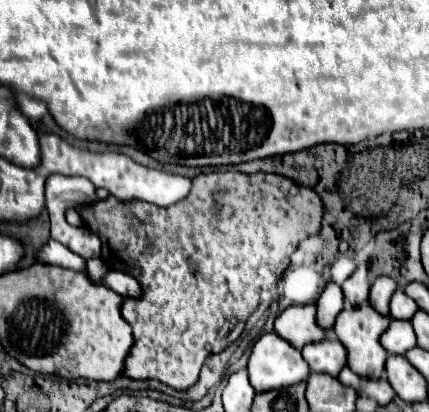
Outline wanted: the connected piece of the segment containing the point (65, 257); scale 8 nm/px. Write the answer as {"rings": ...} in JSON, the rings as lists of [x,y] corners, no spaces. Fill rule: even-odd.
{"rings":[[[47,240],[47,242],[39,248],[35,260],[41,262],[41,264],[63,266],[63,268],[73,268],[73,270],[83,270],[83,272],[87,272],[85,260],[81,260],[81,256],[69,252],[69,248],[65,248],[63,244],[57,244],[55,240]]]}

